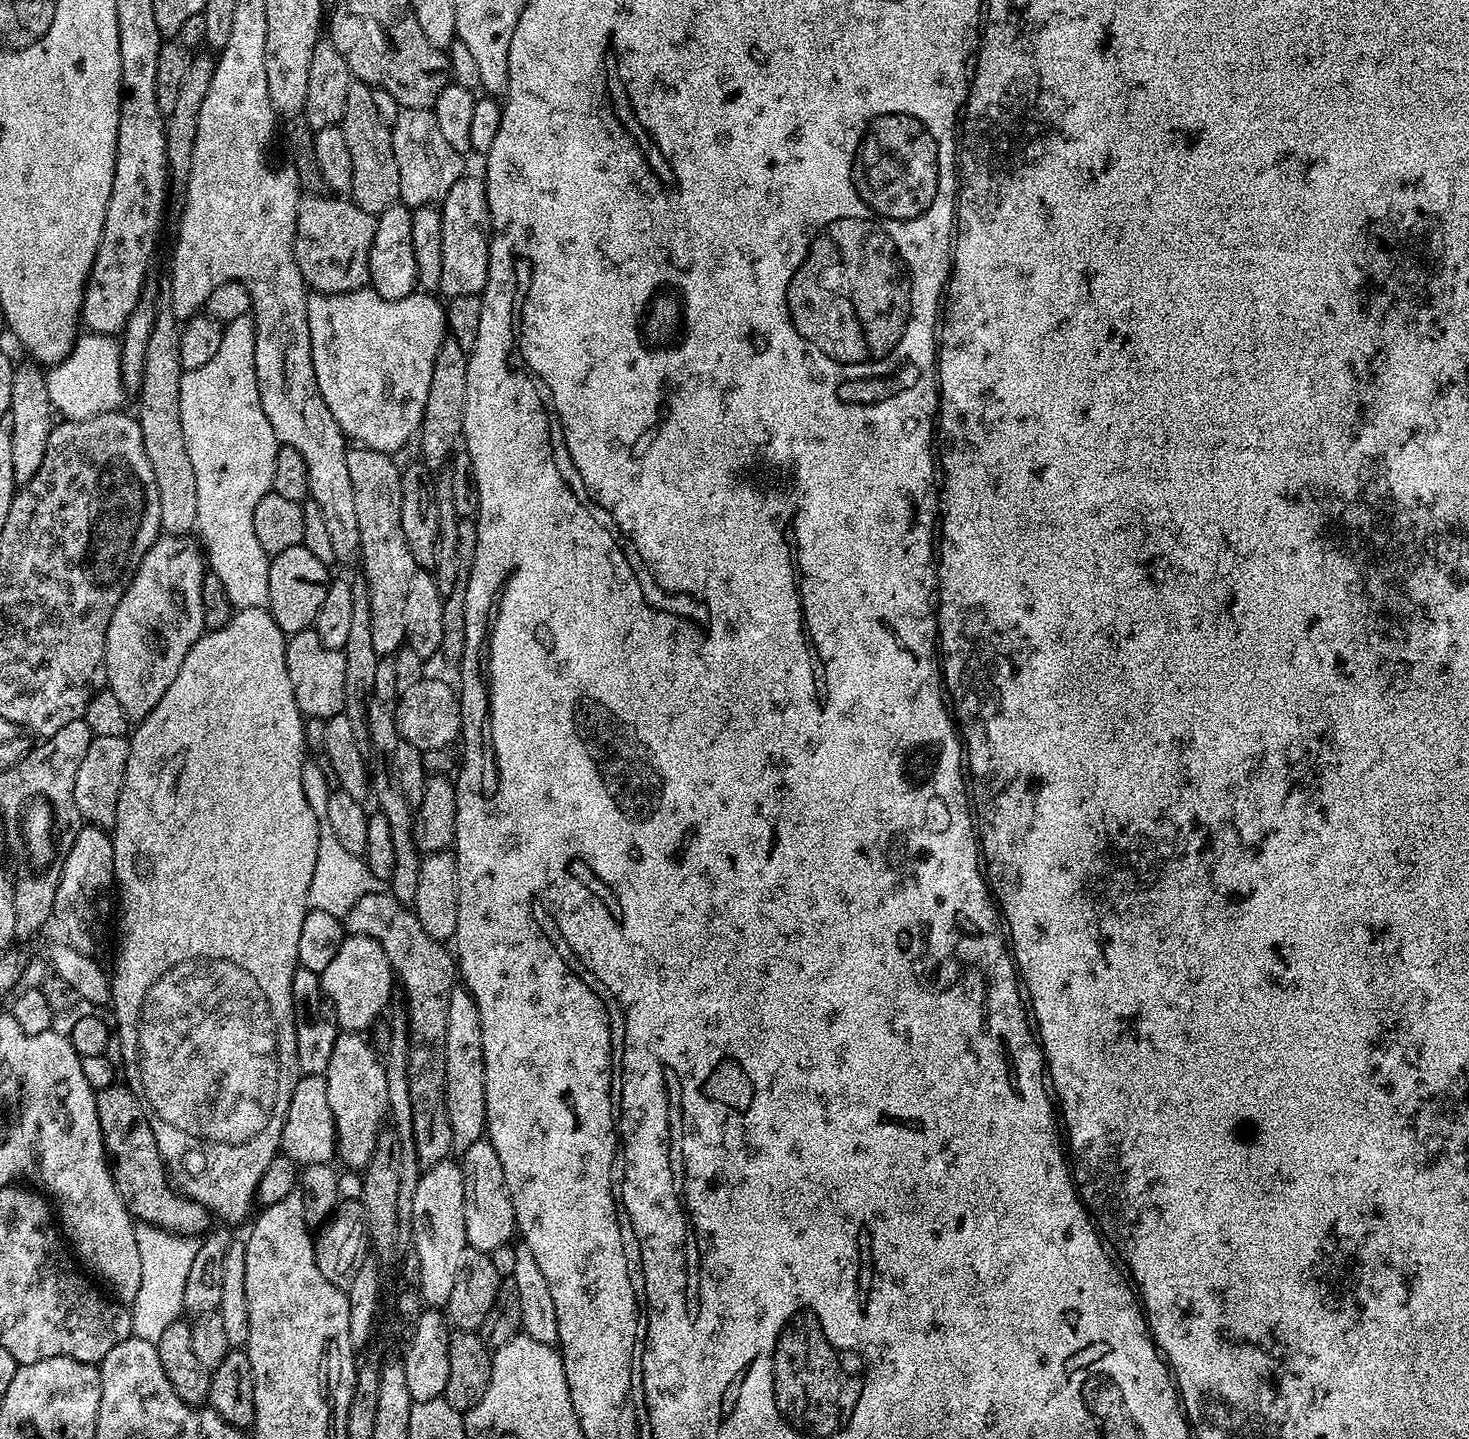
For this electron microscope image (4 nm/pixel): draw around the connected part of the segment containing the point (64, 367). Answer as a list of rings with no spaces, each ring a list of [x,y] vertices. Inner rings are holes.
[[[85,331],[77,335],[72,350],[62,362],[51,365],[46,372],[46,390],[50,394],[50,402],[57,413],[61,412],[64,420],[85,420],[98,414],[119,412],[125,407],[126,389],[122,382],[122,358],[120,357],[120,340],[116,336],[103,336],[101,332]]]

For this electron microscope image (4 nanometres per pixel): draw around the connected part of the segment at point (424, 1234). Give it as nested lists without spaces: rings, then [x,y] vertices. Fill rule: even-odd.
[[[455,1159],[438,1162],[432,1168],[425,1168],[418,1186],[412,1195],[412,1242],[411,1247],[418,1254],[420,1299],[428,1306],[447,1305],[450,1290],[454,1290],[454,1278],[460,1269],[460,1261],[468,1248],[466,1238],[466,1218],[464,1217],[464,1170]]]

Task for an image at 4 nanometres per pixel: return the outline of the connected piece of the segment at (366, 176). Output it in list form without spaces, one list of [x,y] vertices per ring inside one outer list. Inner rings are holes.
[[[353,82],[350,94],[346,94],[346,114],[339,125],[346,134],[346,146],[350,150],[350,162],[354,166],[354,178],[350,199],[362,210],[379,214],[400,199],[398,162],[394,162],[392,129],[374,106],[374,94],[367,84]]]

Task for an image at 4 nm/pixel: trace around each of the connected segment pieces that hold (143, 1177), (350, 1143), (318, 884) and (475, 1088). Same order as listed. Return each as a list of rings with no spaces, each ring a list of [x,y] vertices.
[[[117,1082],[99,1089],[96,1094],[96,1105],[98,1106],[98,1122],[104,1138],[104,1151],[110,1157],[112,1169],[112,1181],[126,1206],[126,1210],[137,1221],[152,1224],[155,1228],[161,1228],[167,1232],[173,1232],[179,1236],[203,1237],[209,1231],[210,1213],[196,1200],[189,1200],[175,1187],[168,1185],[168,1172],[166,1161],[158,1150],[158,1142],[154,1142],[154,1130],[150,1130],[150,1122],[142,1110],[135,1094],[128,1089],[127,1083]]]
[[[341,1031],[334,1042],[334,1051],[330,1053],[328,1071],[323,1073],[326,1082],[326,1098],[330,1098],[330,1114],[336,1123],[336,1156],[348,1170],[363,1170],[368,1167],[374,1154],[378,1134],[388,1116],[386,1098],[386,1070],[377,1049],[361,1033]]]
[[[305,759],[302,766],[302,794],[306,794],[306,802],[310,802],[310,810],[314,810],[314,818],[318,818],[320,833],[318,858],[314,858],[314,878],[310,878],[308,883],[308,907],[343,918],[350,910],[350,906],[358,902],[358,898],[366,898],[366,894],[381,891],[382,881],[374,878],[374,874],[370,874],[363,856],[355,856],[346,851],[338,842],[334,830],[330,830],[326,822],[326,809],[333,790],[327,785],[321,765],[317,762],[315,764],[312,760],[315,759]]]
[[[457,986],[450,990],[450,1007],[446,1014],[446,1042],[444,1043],[446,1078],[444,1105],[450,1118],[453,1153],[462,1154],[482,1139],[486,1132],[486,1074],[482,1050],[482,1026],[478,1006],[467,988]]]

